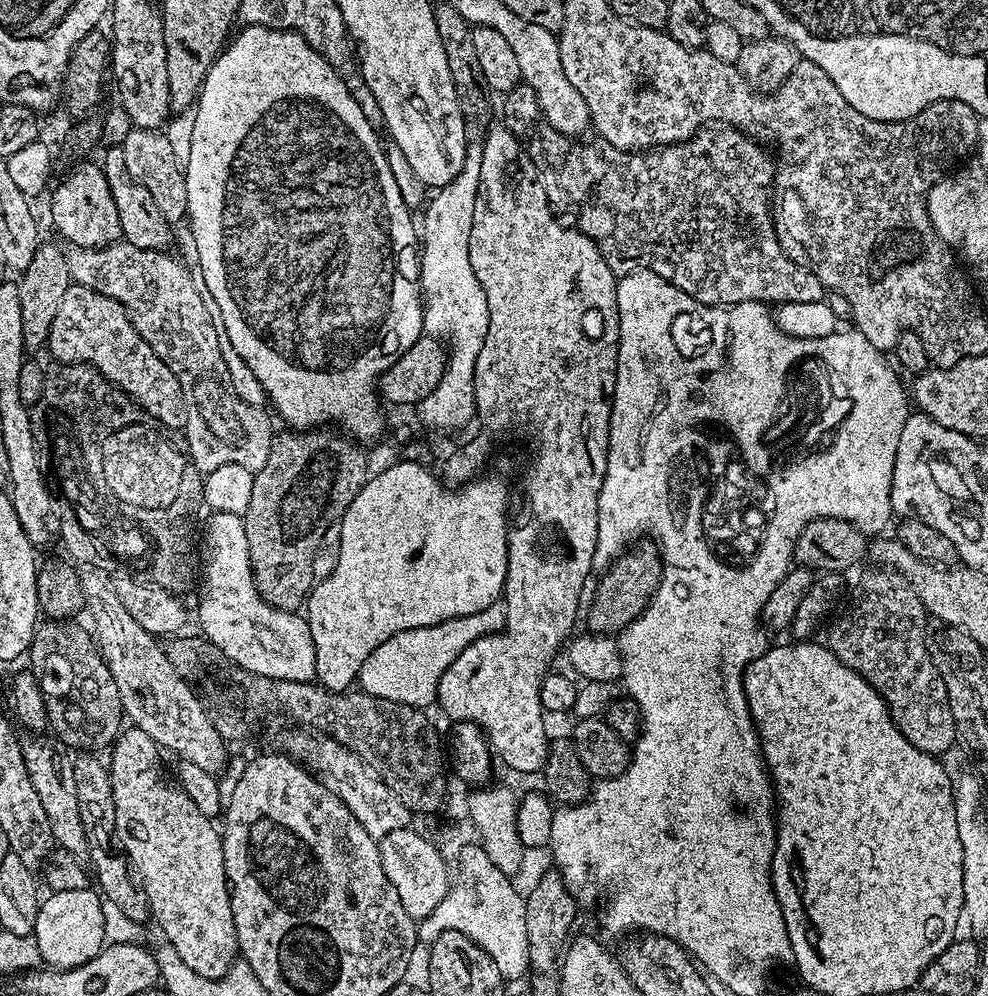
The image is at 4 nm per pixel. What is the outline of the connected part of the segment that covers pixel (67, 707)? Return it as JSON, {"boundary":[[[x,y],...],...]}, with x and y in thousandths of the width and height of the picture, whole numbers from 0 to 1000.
{"boundary":[[[45,624],[37,630],[36,640],[28,652],[27,662],[32,662],[30,674],[36,678],[38,689],[47,705],[49,731],[52,738],[62,743],[71,753],[84,753],[89,757],[97,757],[116,747],[128,727],[123,701],[119,697],[119,685],[115,685],[115,677],[111,677],[109,667],[88,630],[77,624]]]}

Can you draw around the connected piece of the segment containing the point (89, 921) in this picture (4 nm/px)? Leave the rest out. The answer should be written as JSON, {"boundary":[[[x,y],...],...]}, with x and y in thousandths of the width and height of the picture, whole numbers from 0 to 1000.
{"boundary":[[[88,891],[83,894],[54,896],[44,901],[38,914],[34,939],[38,946],[40,963],[48,971],[60,974],[83,970],[87,966],[91,966],[91,962],[100,960],[101,953],[106,951],[106,909],[103,907],[102,901],[93,895],[92,891]]]}

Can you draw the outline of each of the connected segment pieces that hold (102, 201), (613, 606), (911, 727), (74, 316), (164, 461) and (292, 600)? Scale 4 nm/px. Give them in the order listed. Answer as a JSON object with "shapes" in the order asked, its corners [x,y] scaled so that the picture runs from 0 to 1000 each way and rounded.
{"shapes":[[[[100,164],[79,166],[69,182],[58,187],[53,197],[53,225],[63,236],[77,237],[78,249],[107,249],[114,244],[115,237],[121,234],[119,207],[115,207],[115,195],[111,195]]],[[[648,544],[629,554],[626,561],[610,571],[608,578],[611,579],[599,598],[594,634],[599,637],[627,637],[634,628],[645,622],[664,595],[669,569],[668,555],[663,545]]],[[[906,572],[891,573],[895,574],[879,574],[871,580],[858,611],[847,620],[842,632],[837,632],[839,635],[836,647],[857,671],[864,673],[892,699],[905,729],[909,729],[913,738],[922,747],[929,749],[929,753],[951,761],[954,760],[954,755],[963,753],[964,746],[969,746],[970,740],[966,717],[962,717],[957,685],[953,685],[939,656],[941,619],[920,579]]],[[[74,283],[59,307],[59,315],[55,319],[55,327],[51,327],[47,349],[48,352],[53,352],[54,362],[62,365],[89,365],[92,369],[99,370],[111,385],[130,395],[151,419],[155,418],[159,427],[167,426],[170,430],[182,431],[189,427],[190,407],[186,387],[174,374],[172,367],[164,363],[162,356],[142,338],[131,312],[115,299]]],[[[149,425],[133,426],[119,432],[103,446],[103,476],[107,476],[107,488],[123,504],[148,512],[170,510],[180,497],[188,462],[166,438],[149,430]]],[[[287,432],[287,435],[280,437],[276,441],[273,448],[273,456],[269,460],[269,464],[262,472],[258,474],[256,480],[256,492],[254,493],[252,510],[245,517],[249,541],[252,544],[252,562],[256,572],[256,580],[260,591],[263,593],[264,599],[276,610],[281,612],[300,614],[311,603],[318,589],[318,556],[322,551],[324,537],[328,534],[329,527],[324,524],[324,514],[340,514],[346,516],[354,508],[354,504],[358,504],[358,500],[362,496],[362,492],[372,483],[374,471],[372,471],[372,458],[363,450],[365,447],[359,441],[353,440],[351,437],[343,436],[338,432]]]]}

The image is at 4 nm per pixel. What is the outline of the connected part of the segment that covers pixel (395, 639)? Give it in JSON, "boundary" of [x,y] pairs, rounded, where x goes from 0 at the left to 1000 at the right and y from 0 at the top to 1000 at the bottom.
{"boundary":[[[503,604],[492,608],[492,612],[484,612],[484,616],[455,620],[446,627],[399,637],[383,648],[374,661],[370,661],[362,680],[363,694],[395,705],[436,712],[441,707],[443,685],[447,677],[451,677],[455,665],[460,665],[464,657],[468,657],[468,653],[484,641],[510,634],[511,624],[512,610],[509,605]]]}

